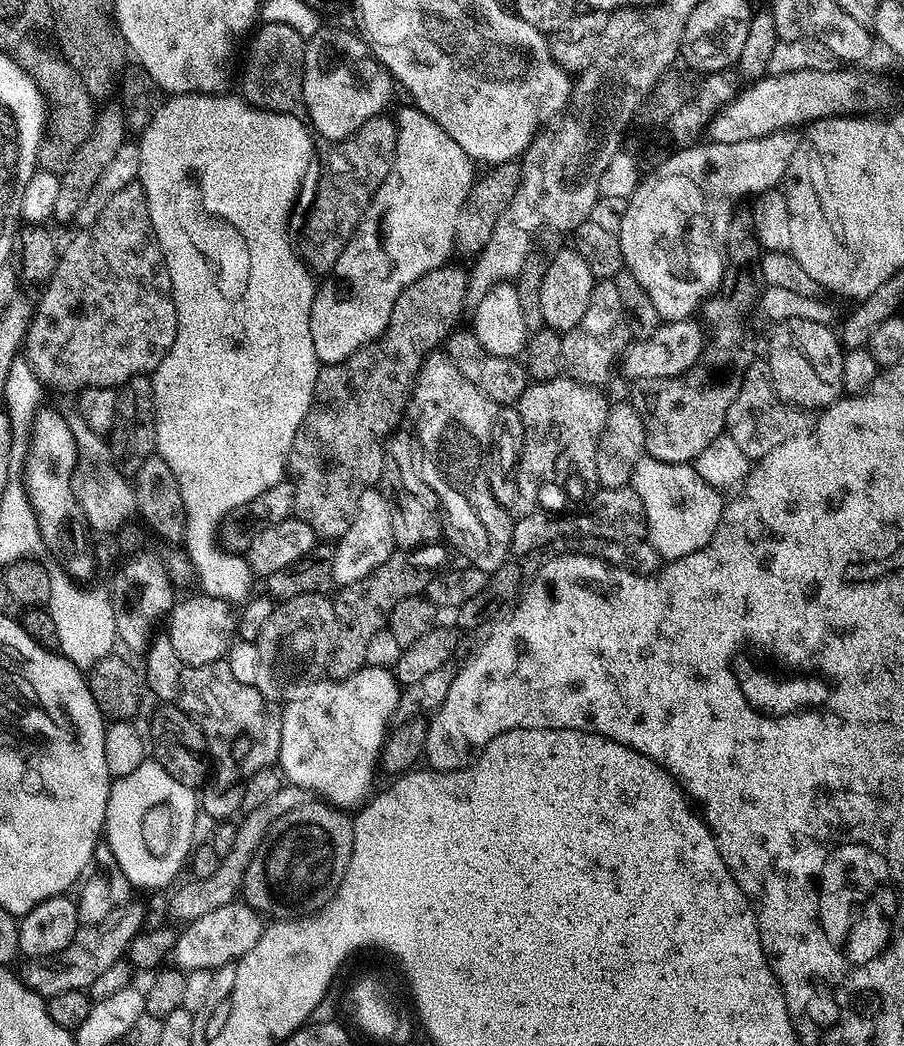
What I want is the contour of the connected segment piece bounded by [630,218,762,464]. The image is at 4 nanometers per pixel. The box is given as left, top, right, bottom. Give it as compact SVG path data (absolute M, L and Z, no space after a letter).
M733 219L724 239L724 251L726 263L722 282L715 293L702 305L702 313L704 312L702 324L706 329L706 343L700 360L681 376L637 380L631 385L630 403L634 406L634 410L638 410L638 418L642 418L642 426L646 430L645 453L667 464L692 464L698 458L698 454L702 454L702 450L706 450L706 446L714 442L714 438L725 435L724 423L726 414L730 410L730 402L734 402L740 383L744 381L744 371L754 359L752 348L748 345L747 324L748 315L755 308L757 311L758 301L762 296L762 281L758 275L762 247L756 240L752 225L747 219Z

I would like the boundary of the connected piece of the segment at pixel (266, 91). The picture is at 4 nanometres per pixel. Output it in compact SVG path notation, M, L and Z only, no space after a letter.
M261 23L251 33L250 39L252 41L248 44L248 57L242 60L242 68L244 64L243 99L256 110L263 110L265 112L292 110L298 104L298 100L304 100L302 98L302 74L304 73L305 37L300 36L298 30L294 30L291 24Z

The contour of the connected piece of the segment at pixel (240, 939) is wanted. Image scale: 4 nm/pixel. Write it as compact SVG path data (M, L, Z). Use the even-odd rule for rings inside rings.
M233 902L218 906L218 910L210 910L210 914L202 914L202 918L187 921L179 929L176 945L171 949L170 956L176 959L173 960L175 967L185 973L207 968L220 970L223 969L223 964L231 965L245 956L250 946L258 942L261 931L261 917L248 904Z

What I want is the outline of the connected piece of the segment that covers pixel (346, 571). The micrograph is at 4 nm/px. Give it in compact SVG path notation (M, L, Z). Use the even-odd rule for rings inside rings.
M373 486L362 490L362 498L358 498L358 510L354 514L354 522L350 522L350 530L346 530L346 534L342 534L334 544L333 585L357 584L362 578L366 578L366 574L370 574L378 566L382 566L382 562L391 558L395 548L392 504L379 487Z

